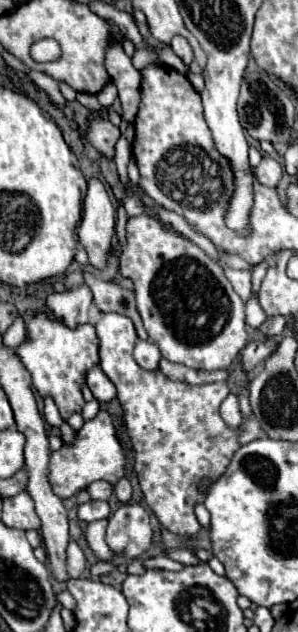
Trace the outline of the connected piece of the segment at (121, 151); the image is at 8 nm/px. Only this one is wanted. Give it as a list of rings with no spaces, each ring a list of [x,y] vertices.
[[[122,137],[122,139],[118,141],[118,145],[116,145],[116,159],[114,159],[114,161],[116,161],[116,169],[118,169],[118,173],[120,173],[124,185],[128,183],[126,165],[128,165],[128,161],[130,161],[130,153],[132,153],[132,147],[130,147],[130,143]]]

